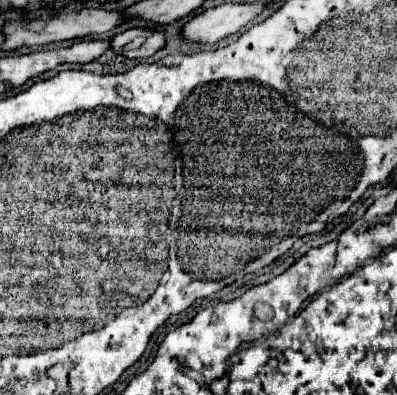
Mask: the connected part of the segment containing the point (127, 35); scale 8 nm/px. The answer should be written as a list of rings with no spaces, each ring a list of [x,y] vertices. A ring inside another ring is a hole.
[[[133,27],[111,39],[111,49],[127,59],[145,59],[165,47],[165,31],[149,27]]]

